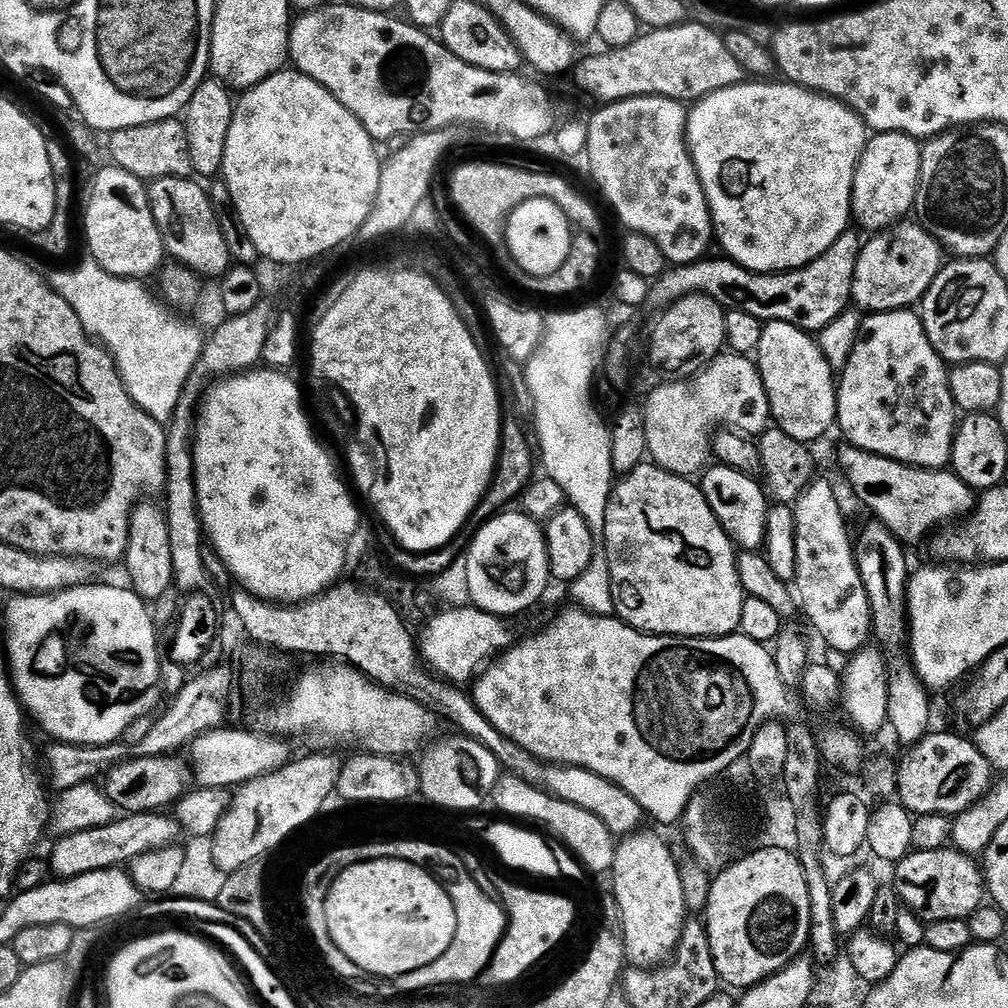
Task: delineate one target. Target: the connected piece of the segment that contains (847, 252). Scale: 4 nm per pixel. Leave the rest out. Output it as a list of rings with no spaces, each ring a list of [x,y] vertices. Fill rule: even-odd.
[[[845,232],[814,262],[788,272],[751,272],[727,258],[703,259],[702,272],[712,272],[706,276],[672,276],[665,271],[658,280],[661,305],[667,306],[684,296],[703,294],[714,298],[726,310],[754,314],[754,318],[765,322],[790,322],[790,326],[798,326],[803,332],[819,334],[849,311],[854,266],[858,266],[862,247],[862,240],[854,232]]]

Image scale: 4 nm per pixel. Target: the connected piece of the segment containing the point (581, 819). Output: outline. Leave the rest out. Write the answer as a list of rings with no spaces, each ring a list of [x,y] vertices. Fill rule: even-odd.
[[[513,774],[501,775],[500,781],[498,782],[496,800],[501,817],[511,818],[516,822],[528,822],[524,820],[533,820],[534,823],[541,824],[541,826],[536,826],[552,834],[557,830],[557,825],[560,824],[560,836],[564,839],[565,846],[569,848],[565,849],[567,849],[587,871],[588,868],[592,872],[611,873],[613,871],[612,863],[616,857],[617,837],[613,836],[603,822],[594,814],[590,813],[590,811],[572,804],[561,805],[559,801],[555,800],[551,792],[547,790],[538,791],[535,785],[528,784]]]

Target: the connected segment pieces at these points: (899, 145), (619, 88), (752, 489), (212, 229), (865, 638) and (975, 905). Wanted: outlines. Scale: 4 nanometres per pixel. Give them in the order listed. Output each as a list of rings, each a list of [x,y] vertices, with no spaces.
[[[878,132],[869,139],[856,167],[852,187],[852,216],[868,234],[891,229],[913,211],[920,181],[921,151],[921,141],[901,132]]]
[[[688,23],[654,28],[622,48],[604,50],[601,56],[588,56],[585,60],[583,57],[574,68],[577,86],[605,105],[635,96],[665,96],[681,102],[695,102],[733,84],[745,83],[744,68],[728,51],[725,37],[720,32],[711,32],[716,30],[707,23]]]
[[[714,464],[701,475],[700,489],[735,547],[743,551],[759,551],[763,547],[771,505],[767,491],[755,477],[727,465]]]
[[[191,177],[162,178],[151,181],[148,187],[151,213],[162,234],[165,253],[199,277],[223,279],[231,271],[234,257],[229,250],[220,217],[209,191]]]
[[[813,479],[794,505],[798,546],[794,584],[800,587],[807,620],[827,646],[852,656],[867,647],[874,632],[870,598],[856,565],[854,539],[848,534],[848,524],[844,521],[845,509],[835,501],[833,485],[820,479]]]
[[[952,846],[925,852],[909,851],[899,863],[895,865],[899,898],[905,905],[917,904],[929,917],[929,921],[937,920],[968,920],[986,900],[986,881],[981,868],[971,855],[965,855]]]

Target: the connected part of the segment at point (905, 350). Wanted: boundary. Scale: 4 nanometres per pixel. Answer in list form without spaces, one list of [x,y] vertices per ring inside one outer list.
[[[901,310],[898,312],[873,312],[865,315],[862,320],[863,335],[857,339],[856,344],[848,354],[848,360],[844,364],[842,371],[838,376],[838,387],[836,389],[836,419],[838,428],[844,431],[844,436],[849,445],[853,448],[861,448],[864,452],[873,452],[879,456],[885,456],[891,460],[897,460],[902,464],[908,464],[912,468],[935,468],[944,470],[951,465],[952,447],[954,446],[954,438],[958,431],[958,409],[954,398],[950,382],[948,381],[949,365],[945,364],[934,350],[934,346],[930,346],[930,338],[926,338],[924,327],[920,321],[919,315],[912,310]]]

